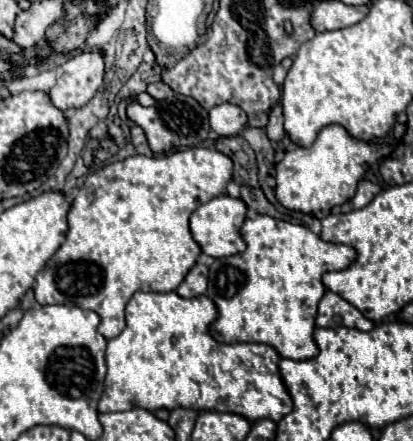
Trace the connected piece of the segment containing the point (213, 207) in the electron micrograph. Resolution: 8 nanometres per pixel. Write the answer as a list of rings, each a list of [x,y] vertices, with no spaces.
[[[221,194],[207,204],[201,204],[193,214],[191,214],[191,234],[195,242],[201,246],[201,250],[213,258],[223,258],[223,256],[233,256],[239,254],[247,248],[245,240],[241,238],[241,224],[247,216],[247,206],[241,198],[231,198],[229,194]]]

